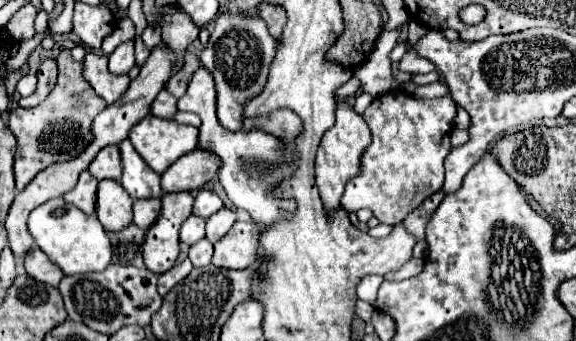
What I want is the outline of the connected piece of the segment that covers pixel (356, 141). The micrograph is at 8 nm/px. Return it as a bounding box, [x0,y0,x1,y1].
[315,100,371,210]

